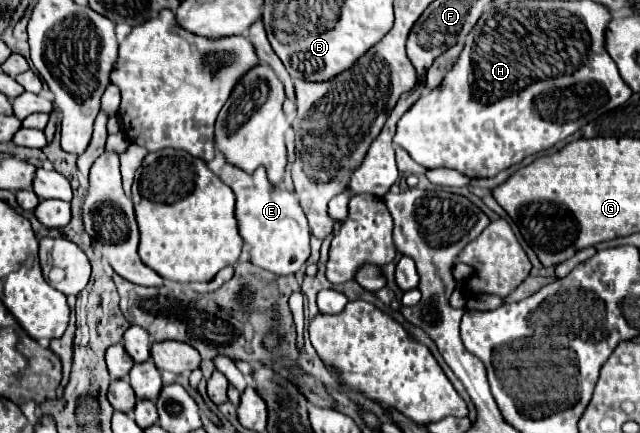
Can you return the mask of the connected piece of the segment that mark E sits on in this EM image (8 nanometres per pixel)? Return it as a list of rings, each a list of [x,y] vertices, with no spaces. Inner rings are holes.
[[[225,164],[221,180],[231,186],[237,196],[235,216],[241,238],[251,246],[251,262],[277,276],[297,274],[309,258],[309,226],[295,196],[285,188],[271,186],[263,168],[257,168],[249,176],[243,170]]]

